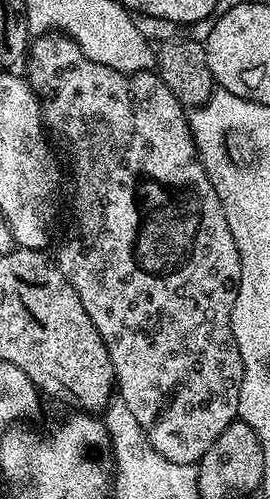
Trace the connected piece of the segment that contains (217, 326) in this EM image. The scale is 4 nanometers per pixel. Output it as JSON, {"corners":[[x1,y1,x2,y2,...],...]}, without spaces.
{"corners":[[51,32,37,35,30,43,25,66,26,81,42,99,44,125,55,139,58,137,66,145,70,170,74,173,74,219,66,230,66,239,58,246,56,265,68,284,76,288,76,296,80,296,80,304,84,304,84,312,88,312,88,320,96,324,96,332,100,332,100,340,104,340,108,356,112,356,117,397,128,404,128,412,136,416,136,424,140,424,160,456,176,464,193,466,202,459,204,452,208,452,208,448,212,448,212,444,216,444,216,440,220,440,220,432,238,418,244,364,240,360,240,348,236,348,236,340,232,336,232,308,236,304,240,284,240,252,236,248,232,228,228,226,228,216,220,204,220,196,216,196,216,188,212,188,212,180,208,180,208,172,198,158,187,107,178,102,157,73,125,74,116,68,108,68,84,56,82,49,66,34]]}

